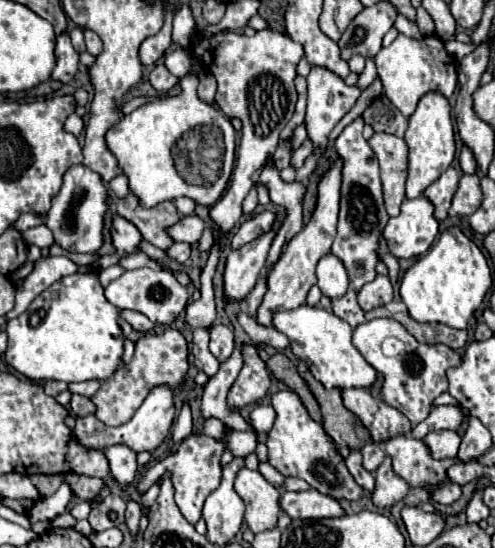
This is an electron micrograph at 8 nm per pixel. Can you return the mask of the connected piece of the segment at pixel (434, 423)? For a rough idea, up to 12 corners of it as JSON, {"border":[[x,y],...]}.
{"border":[[435,406],[413,428],[423,440],[431,430],[457,430],[463,414],[457,406]]}

